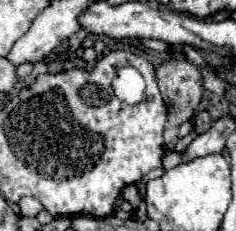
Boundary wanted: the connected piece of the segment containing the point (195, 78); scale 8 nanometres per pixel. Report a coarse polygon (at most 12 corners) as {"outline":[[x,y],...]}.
{"outline":[[185,57],[155,67],[169,109],[165,145],[179,141],[179,125],[203,95],[199,69]]}

